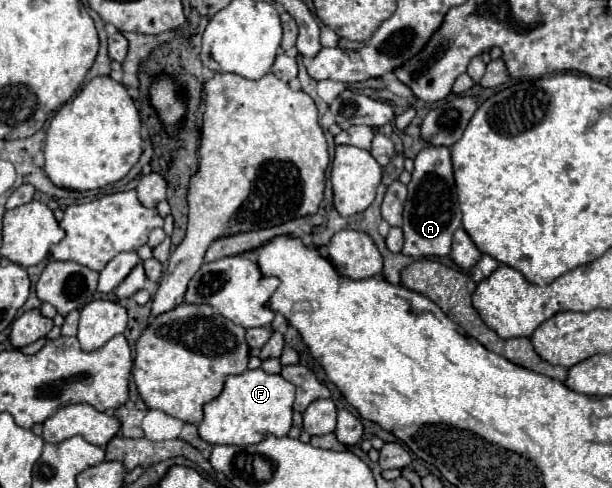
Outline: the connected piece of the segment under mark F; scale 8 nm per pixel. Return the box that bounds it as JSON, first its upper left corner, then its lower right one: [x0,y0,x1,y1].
[199,368,295,444]

